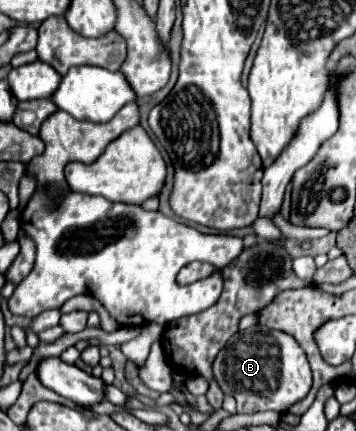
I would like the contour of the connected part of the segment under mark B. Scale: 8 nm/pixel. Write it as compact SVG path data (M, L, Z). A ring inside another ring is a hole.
M260 326L236 332L216 356L212 374L220 390L236 398L238 414L262 410L282 414L294 406L298 398L304 398L312 386L312 372L298 342L284 332L266 330Z

